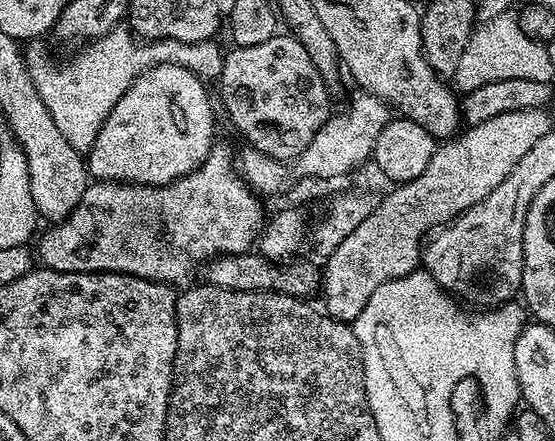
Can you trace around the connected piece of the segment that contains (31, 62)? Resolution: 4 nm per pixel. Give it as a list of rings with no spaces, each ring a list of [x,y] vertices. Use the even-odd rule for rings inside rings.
[[[116,28],[107,34],[100,34],[86,45],[84,50],[77,51],[68,62],[63,62],[60,66],[55,66],[54,60],[43,50],[27,50],[25,54],[28,72],[31,73],[41,100],[56,121],[61,135],[80,152],[90,150],[97,140],[97,132],[101,132],[101,124],[105,124],[117,100],[125,96],[128,88],[150,66],[155,66],[158,62],[172,62],[191,70],[204,80],[218,79],[223,67],[224,51],[218,50],[215,44],[192,44],[172,38],[147,40],[140,44],[136,35],[127,28]]]

